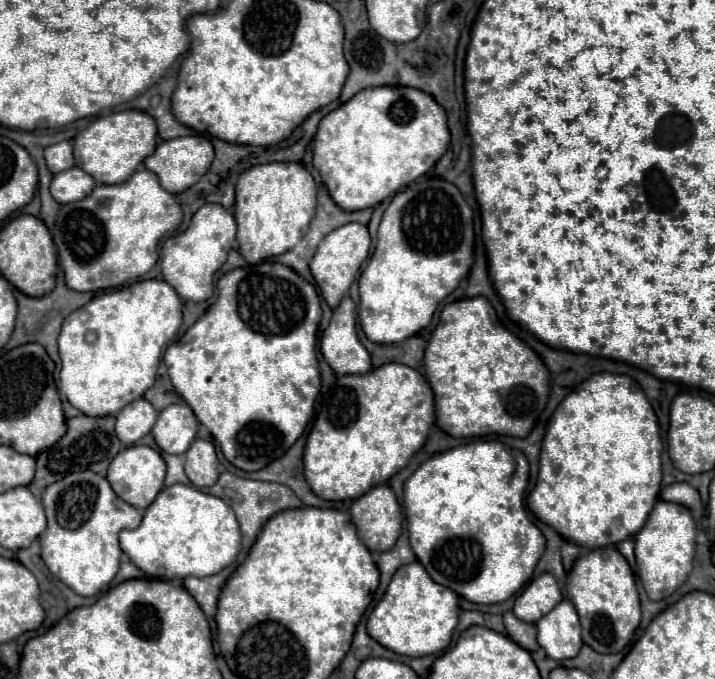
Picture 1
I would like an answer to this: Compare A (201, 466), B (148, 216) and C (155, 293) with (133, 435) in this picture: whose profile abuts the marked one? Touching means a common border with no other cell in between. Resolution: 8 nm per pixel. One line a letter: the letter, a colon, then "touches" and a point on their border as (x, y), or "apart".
A: apart
B: apart
C: touches (127, 404)

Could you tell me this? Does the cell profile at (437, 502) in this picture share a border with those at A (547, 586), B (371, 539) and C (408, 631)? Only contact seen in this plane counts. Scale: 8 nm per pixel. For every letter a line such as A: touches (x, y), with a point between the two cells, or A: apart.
A: touches (523, 587)
B: touches (402, 516)
C: touches (437, 582)

